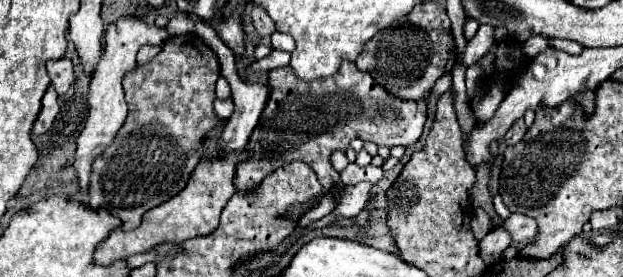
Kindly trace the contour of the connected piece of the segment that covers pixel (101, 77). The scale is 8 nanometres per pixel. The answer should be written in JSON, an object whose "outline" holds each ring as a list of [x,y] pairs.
{"outline":[[[122,18],[116,24],[108,26],[106,36],[104,36],[104,54],[102,60],[98,64],[98,70],[92,76],[90,82],[90,90],[88,90],[88,120],[84,130],[78,136],[78,148],[76,148],[76,160],[74,160],[74,168],[76,168],[76,176],[78,176],[78,188],[80,194],[86,196],[86,190],[90,186],[90,168],[92,168],[92,160],[96,156],[100,156],[112,142],[116,132],[122,128],[126,114],[128,114],[128,106],[124,102],[124,90],[122,90],[122,78],[126,72],[134,70],[136,66],[136,52],[144,46],[144,44],[152,44],[152,46],[160,46],[168,40],[168,32],[164,28],[152,28],[144,22],[140,22],[138,18]]]}

